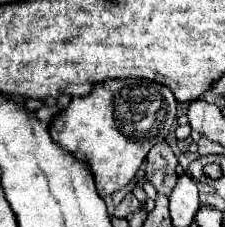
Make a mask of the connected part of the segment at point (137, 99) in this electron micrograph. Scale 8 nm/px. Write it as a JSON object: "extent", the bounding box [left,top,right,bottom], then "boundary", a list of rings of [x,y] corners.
{"extent":[51,79,177,197],"boundary":[[[107,79],[105,83],[97,83],[95,89],[93,89],[89,95],[85,95],[85,97],[73,97],[73,99],[71,99],[69,107],[67,107],[65,111],[61,111],[61,113],[53,119],[53,123],[51,123],[51,137],[53,137],[65,151],[75,153],[75,155],[77,155],[79,159],[83,159],[83,161],[89,161],[89,169],[91,169],[91,173],[93,173],[93,177],[95,177],[97,191],[99,191],[101,197],[105,197],[105,195],[111,195],[111,193],[123,189],[123,187],[135,177],[135,173],[137,173],[137,169],[141,167],[141,163],[145,161],[149,149],[167,137],[167,133],[169,133],[169,129],[171,129],[171,125],[173,125],[175,113],[177,113],[177,101],[175,101],[171,89],[167,89],[165,85],[159,85],[159,83],[153,83],[153,81],[147,81],[147,79]]]}

